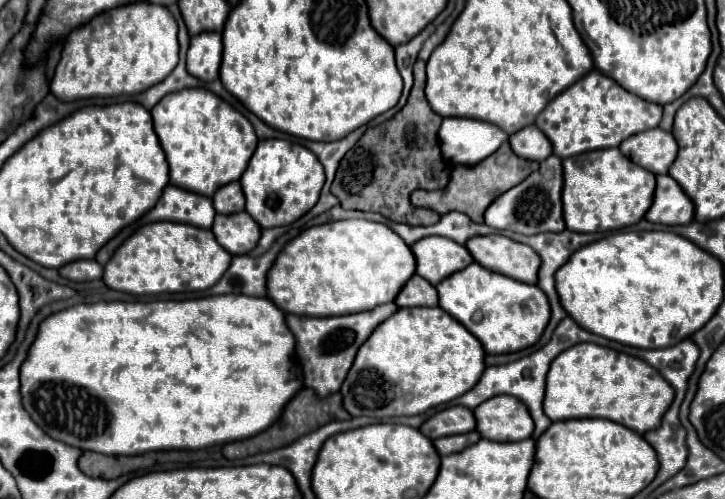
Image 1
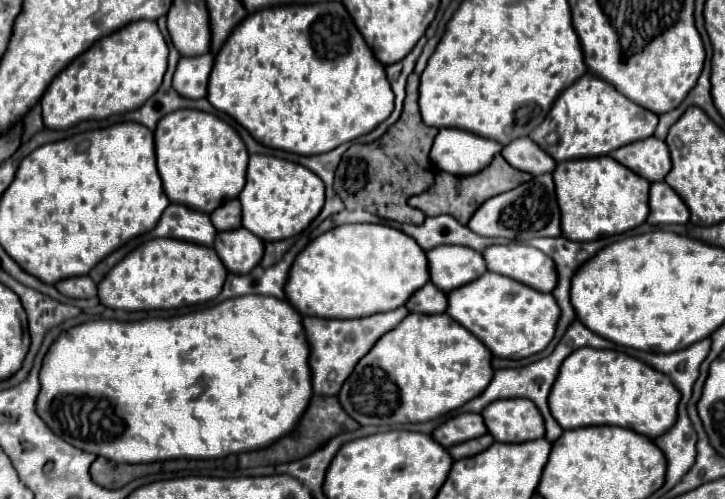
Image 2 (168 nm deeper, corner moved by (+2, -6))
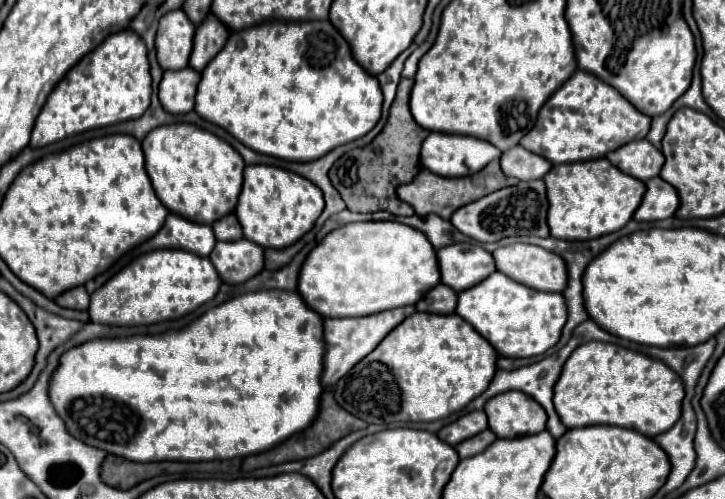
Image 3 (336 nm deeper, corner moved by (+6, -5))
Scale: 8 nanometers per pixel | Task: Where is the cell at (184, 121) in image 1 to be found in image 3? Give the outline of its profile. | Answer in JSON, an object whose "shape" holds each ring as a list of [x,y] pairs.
{"shape":[[[170,124],[152,130],[142,140],[142,150],[156,196],[170,212],[208,226],[234,212],[246,164],[228,142],[194,124]]]}

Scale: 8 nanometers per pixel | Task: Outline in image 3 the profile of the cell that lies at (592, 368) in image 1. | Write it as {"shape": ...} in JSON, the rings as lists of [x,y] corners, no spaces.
{"shape":[[[586,342],[578,346],[566,360],[554,388],[554,406],[566,428],[612,424],[650,438],[676,424],[682,412],[682,400],[684,382],[664,362],[608,342]]]}

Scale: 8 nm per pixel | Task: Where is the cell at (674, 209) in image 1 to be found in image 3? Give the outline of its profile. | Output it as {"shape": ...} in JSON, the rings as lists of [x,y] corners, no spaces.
{"shape":[[[660,176],[646,182],[646,194],[638,210],[634,212],[634,220],[638,222],[656,222],[670,218],[678,208],[678,192]]]}

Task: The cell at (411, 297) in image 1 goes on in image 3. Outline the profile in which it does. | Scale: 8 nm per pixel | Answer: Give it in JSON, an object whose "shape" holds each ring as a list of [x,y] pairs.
{"shape":[[[438,284],[416,304],[416,310],[432,314],[452,314],[456,310],[456,302],[458,302],[458,292],[454,292],[446,284]]]}

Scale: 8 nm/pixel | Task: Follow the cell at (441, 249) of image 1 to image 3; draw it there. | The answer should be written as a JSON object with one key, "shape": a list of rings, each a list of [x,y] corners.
{"shape":[[[458,242],[438,250],[442,282],[456,292],[476,286],[496,270],[494,256],[478,244]]]}

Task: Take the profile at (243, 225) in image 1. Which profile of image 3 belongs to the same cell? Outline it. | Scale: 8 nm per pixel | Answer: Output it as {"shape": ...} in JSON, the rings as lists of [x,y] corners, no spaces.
{"shape":[[[242,238],[234,244],[218,242],[210,254],[218,276],[226,284],[242,284],[264,268],[264,250],[258,244]]]}

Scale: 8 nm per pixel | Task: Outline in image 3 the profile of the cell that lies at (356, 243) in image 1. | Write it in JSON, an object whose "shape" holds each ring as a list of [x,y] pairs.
{"shape":[[[358,222],[332,230],[306,258],[298,278],[304,302],[322,316],[368,316],[390,308],[416,304],[430,288],[440,284],[440,268],[434,246],[422,232],[400,222]]]}

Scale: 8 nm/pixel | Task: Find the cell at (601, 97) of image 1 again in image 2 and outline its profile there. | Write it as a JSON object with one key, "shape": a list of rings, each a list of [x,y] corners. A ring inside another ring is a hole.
{"shape":[[[586,73],[556,99],[548,119],[544,119],[542,125],[538,125],[538,129],[530,133],[530,139],[538,143],[556,161],[568,161],[608,155],[610,151],[622,145],[652,137],[656,125],[658,125],[656,113],[646,111],[644,107],[626,99],[622,93],[618,93],[610,83],[602,81],[600,77]],[[550,133],[558,135],[556,145],[546,143],[546,137]]]}

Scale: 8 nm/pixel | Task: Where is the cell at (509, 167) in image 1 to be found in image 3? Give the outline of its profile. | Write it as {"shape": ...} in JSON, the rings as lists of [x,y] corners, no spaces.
{"shape":[[[498,160],[490,162],[482,172],[476,172],[474,176],[464,176],[464,178],[442,178],[442,176],[436,176],[430,170],[424,168],[424,170],[420,170],[420,174],[412,182],[402,184],[398,188],[398,198],[408,202],[414,208],[414,212],[420,214],[420,216],[438,214],[440,218],[450,220],[452,212],[458,210],[460,206],[464,206],[468,202],[474,202],[474,200],[478,200],[478,198],[482,198],[486,194],[492,194],[492,192],[496,192],[500,188],[514,186],[514,184],[518,184],[518,180],[504,176],[504,172],[500,170]]]}

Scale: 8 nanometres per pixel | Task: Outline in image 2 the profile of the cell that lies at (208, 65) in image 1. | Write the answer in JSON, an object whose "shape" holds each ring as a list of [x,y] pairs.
{"shape":[[[214,55],[182,57],[174,73],[174,89],[188,99],[200,99],[208,93],[208,77],[214,65]]]}

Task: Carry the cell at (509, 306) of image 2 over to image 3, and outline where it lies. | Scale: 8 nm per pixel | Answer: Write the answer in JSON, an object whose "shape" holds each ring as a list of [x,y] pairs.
{"shape":[[[494,272],[494,276],[488,276],[482,280],[482,284],[460,292],[456,314],[470,322],[500,356],[510,358],[530,358],[544,354],[560,340],[562,328],[568,320],[566,300],[562,294],[528,288],[502,272]]]}

